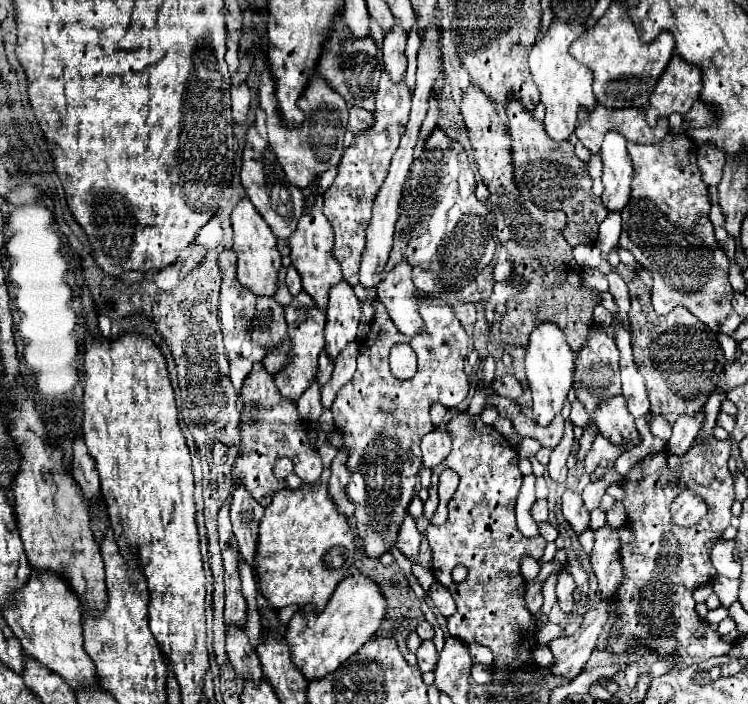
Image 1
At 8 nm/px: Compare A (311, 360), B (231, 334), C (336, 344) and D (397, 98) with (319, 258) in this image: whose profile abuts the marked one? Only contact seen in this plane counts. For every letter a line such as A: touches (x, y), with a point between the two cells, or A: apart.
A: touches (313, 302)
B: apart
C: touches (329, 293)
D: touches (333, 239)

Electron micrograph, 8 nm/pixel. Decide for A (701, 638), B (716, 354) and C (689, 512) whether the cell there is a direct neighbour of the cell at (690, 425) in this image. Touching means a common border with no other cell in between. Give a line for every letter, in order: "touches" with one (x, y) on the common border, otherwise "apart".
A: touches (681, 454)
B: touches (686, 415)
C: apart

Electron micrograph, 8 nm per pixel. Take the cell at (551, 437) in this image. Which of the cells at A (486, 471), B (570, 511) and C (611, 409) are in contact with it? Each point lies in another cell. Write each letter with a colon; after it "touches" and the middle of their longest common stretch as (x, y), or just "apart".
A: apart
B: apart
C: apart

